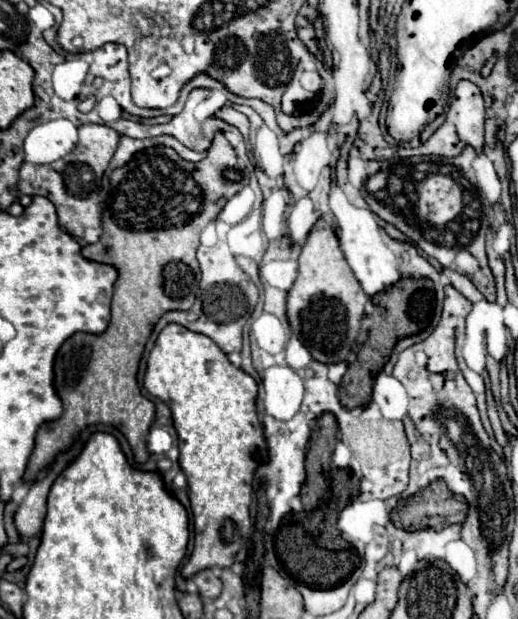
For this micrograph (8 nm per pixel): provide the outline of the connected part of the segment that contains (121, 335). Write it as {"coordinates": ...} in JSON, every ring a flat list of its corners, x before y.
{"coordinates":[[217,133,211,147,207,149,207,157,199,163,189,163,177,155,173,147,149,147,137,153,127,165,115,169,109,177,109,199,103,209,103,235,99,239,99,247,83,247,83,257,109,263,119,269,119,277,113,291,111,301,111,321,103,335,95,337,69,337,55,359,55,385,59,397,63,401,63,415,47,425,41,425,35,437,35,451,29,459,29,467,25,473,25,481,33,481,41,467,49,467,57,453,65,451,71,441,77,437,81,429,93,423,107,423,117,427,129,441,135,461,145,463,149,459,147,451,147,435,149,427,155,419,155,405,147,397,141,395,137,385,137,367,143,355,143,347,165,311,179,309,185,311,193,305,195,293,199,289,199,263,195,259,195,251,199,247,199,235,209,221,213,221,223,205,239,193,247,185,243,177,243,169,239,169,235,149,229,145,223,133]]}

